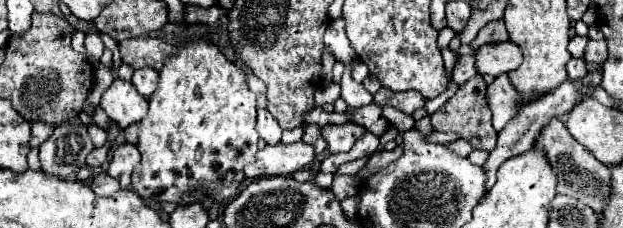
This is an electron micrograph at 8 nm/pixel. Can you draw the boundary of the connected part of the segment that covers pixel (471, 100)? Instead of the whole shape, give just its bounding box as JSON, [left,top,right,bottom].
[432,74,496,152]

